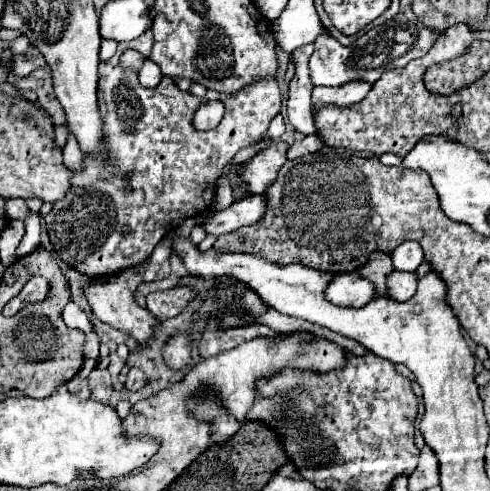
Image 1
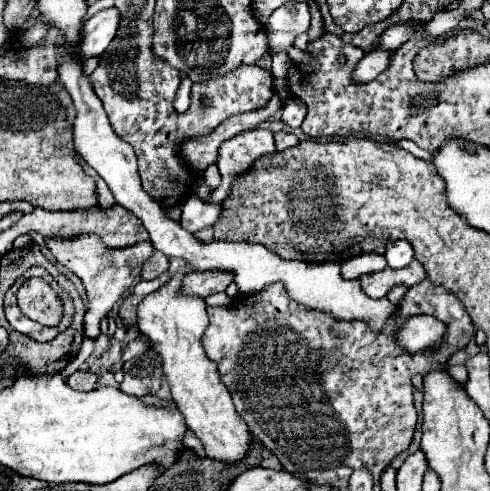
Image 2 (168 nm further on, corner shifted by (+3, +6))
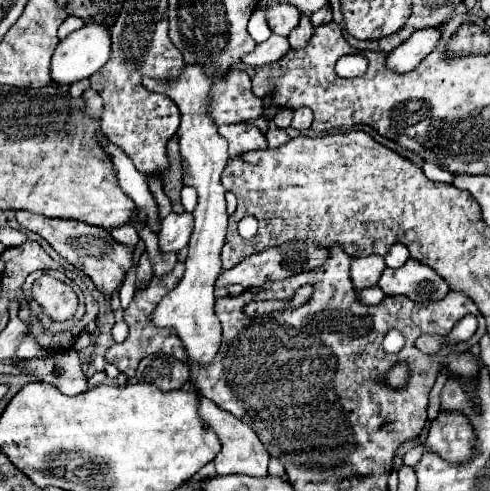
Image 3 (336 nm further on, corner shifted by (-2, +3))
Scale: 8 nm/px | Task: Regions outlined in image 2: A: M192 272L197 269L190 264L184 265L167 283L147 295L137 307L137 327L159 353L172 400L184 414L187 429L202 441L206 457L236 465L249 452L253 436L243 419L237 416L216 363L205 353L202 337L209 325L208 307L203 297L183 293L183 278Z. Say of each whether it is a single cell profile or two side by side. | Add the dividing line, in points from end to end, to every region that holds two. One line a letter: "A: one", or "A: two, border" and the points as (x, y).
A: one

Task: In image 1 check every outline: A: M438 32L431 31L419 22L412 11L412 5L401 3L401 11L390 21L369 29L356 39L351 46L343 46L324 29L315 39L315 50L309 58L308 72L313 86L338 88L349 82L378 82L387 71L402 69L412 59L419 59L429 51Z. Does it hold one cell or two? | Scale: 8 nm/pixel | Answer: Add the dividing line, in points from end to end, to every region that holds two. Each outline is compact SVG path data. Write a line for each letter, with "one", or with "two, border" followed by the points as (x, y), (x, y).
A: one

